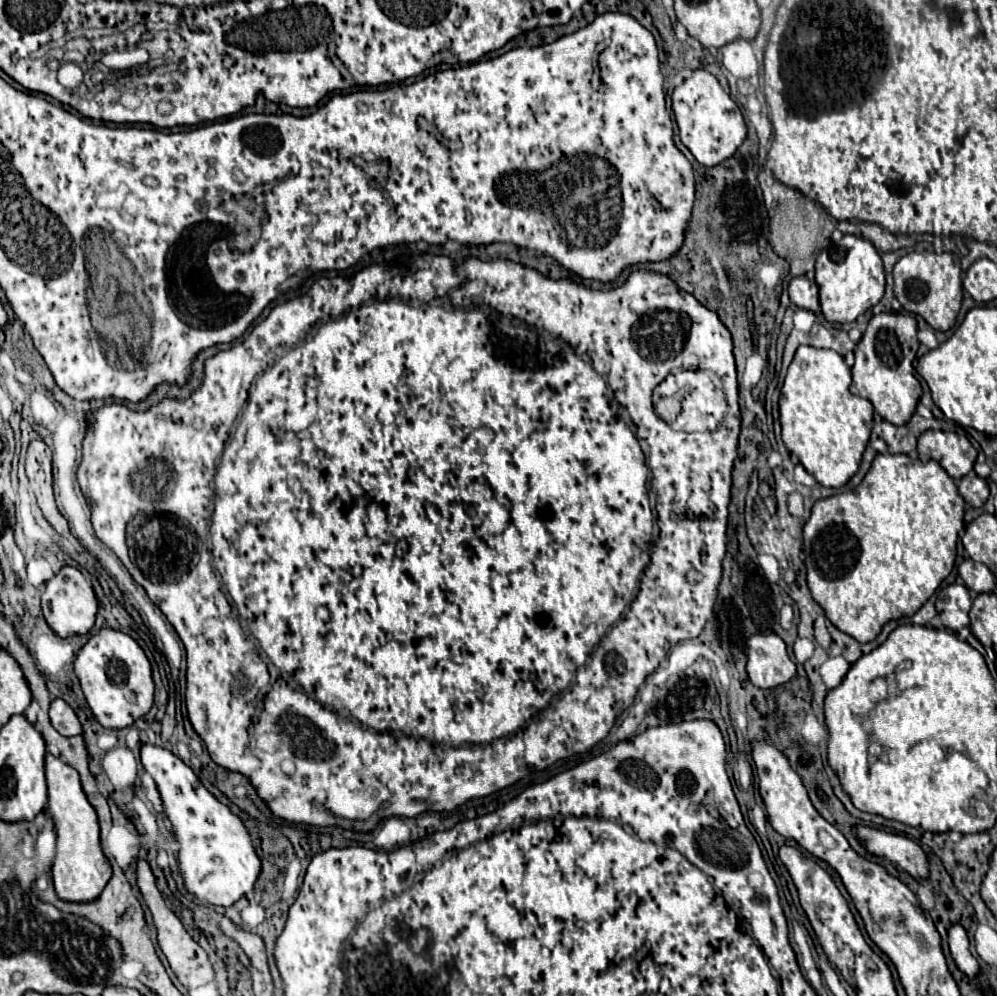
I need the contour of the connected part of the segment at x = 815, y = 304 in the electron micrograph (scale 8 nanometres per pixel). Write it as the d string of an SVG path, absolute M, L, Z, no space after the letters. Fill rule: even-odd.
M805 275L793 277L789 283L789 297L791 303L803 309L809 309L813 313L819 313L819 295L817 295L817 283Z

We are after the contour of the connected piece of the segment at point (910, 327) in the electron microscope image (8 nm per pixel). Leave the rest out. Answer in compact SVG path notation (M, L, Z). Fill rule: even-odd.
M899 313L873 315L867 331L855 347L851 391L863 399L869 399L875 407L875 413L893 425L905 425L915 413L915 405L921 397L921 383L915 377L913 369L918 348L917 321L909 315Z

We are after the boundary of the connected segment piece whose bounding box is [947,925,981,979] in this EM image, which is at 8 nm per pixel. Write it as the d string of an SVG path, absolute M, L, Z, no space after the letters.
M951 925L947 929L947 941L949 941L949 951L951 951L951 957L957 965L957 969L967 975L969 979L975 979L979 977L981 973L981 967L977 963L977 959L971 955L969 951L969 937L967 937L967 931L961 927L961 925Z

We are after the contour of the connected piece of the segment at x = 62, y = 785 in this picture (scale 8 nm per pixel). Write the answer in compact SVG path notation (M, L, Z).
M47 755L45 759L47 777L47 813L55 825L57 833L57 853L53 859L53 887L59 899L69 903L89 903L95 901L111 879L111 865L99 845L99 821L97 813L87 801L79 773L65 765L61 759Z

